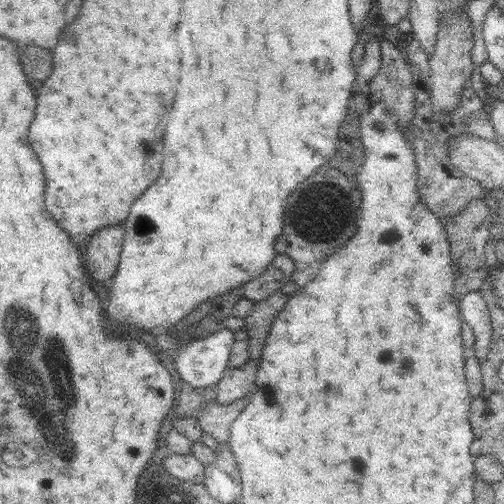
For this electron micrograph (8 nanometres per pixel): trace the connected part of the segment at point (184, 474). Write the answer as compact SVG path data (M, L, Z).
M167 454L157 458L161 470L165 470L169 476L177 478L179 482L193 482L203 484L205 482L205 466L197 462L191 454Z

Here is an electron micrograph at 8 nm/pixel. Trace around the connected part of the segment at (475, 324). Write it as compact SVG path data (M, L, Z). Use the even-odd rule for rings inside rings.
M477 288L467 292L461 298L459 316L473 330L473 354L477 356L477 362L479 364L485 362L487 356L489 356L493 332L491 332L491 316L489 316L489 310L487 310L487 302Z

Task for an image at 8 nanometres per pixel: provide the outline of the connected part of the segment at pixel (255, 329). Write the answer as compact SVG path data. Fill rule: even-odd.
M275 290L269 298L253 302L253 308L245 322L245 332L249 334L249 360L257 362L261 360L267 334L273 326L273 320L283 312L287 302L287 296L281 290Z

